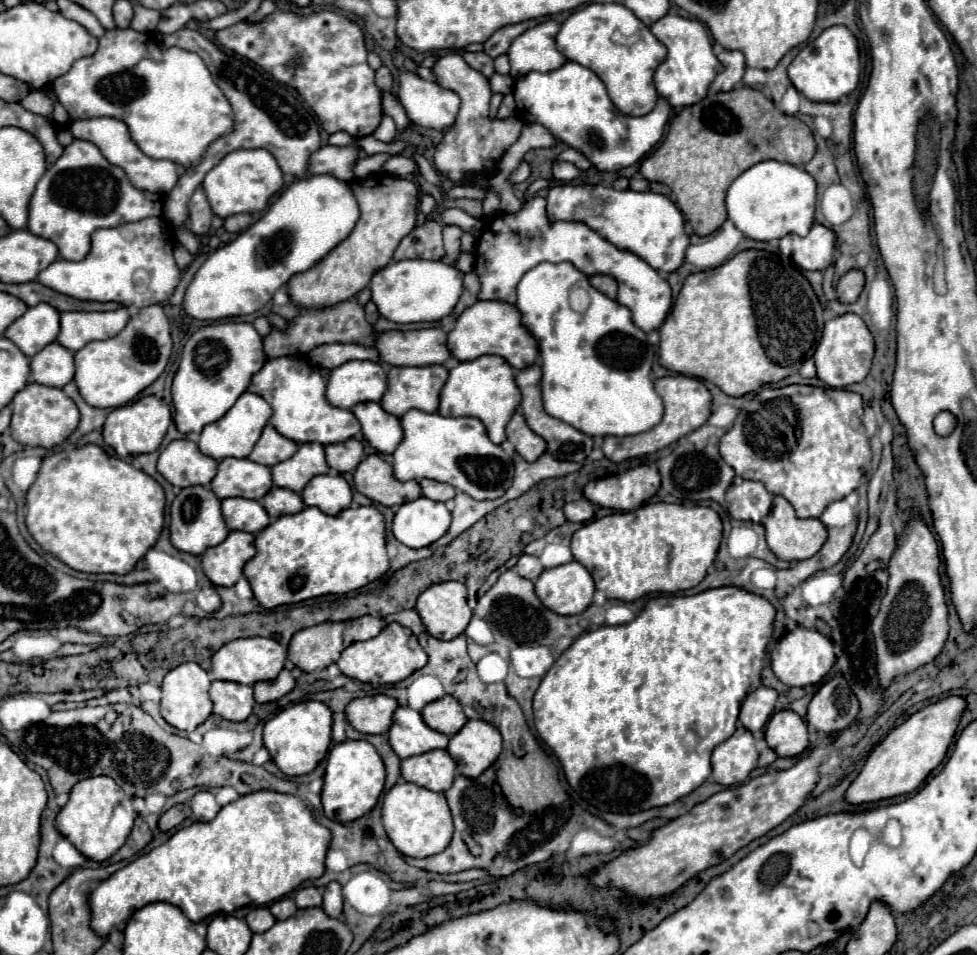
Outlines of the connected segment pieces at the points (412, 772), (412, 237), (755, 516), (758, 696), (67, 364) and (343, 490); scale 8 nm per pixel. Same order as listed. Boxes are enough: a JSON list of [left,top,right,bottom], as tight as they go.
[[402,750,456,792],[394,220,444,260],[726,480,772,522],[740,686,778,736],[30,342,74,388],[302,476,352,514]]

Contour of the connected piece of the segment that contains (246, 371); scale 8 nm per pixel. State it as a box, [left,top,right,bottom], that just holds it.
[172,322,264,434]

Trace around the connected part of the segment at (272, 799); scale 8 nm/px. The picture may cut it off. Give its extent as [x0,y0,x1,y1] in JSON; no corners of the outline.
[88,790,330,938]

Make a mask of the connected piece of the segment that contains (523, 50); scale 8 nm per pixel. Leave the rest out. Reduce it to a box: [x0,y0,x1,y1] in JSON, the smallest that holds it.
[508,20,566,80]

